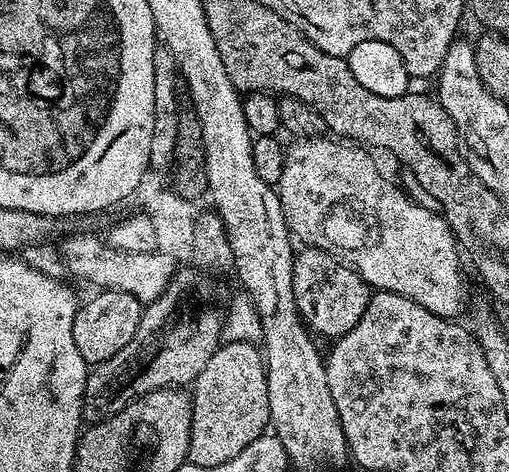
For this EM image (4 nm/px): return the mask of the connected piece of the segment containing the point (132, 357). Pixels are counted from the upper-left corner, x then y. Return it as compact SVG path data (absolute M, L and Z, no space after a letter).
M173 286L169 294L162 292L141 311L139 328L135 336L124 348L119 348L111 360L96 363L85 376L85 401L83 410L86 415L94 414L94 419L111 418L125 409L130 402L162 388L185 388L193 383L203 372L207 360L220 345L223 318L213 318L213 314L197 314L197 310L181 310L181 290Z

